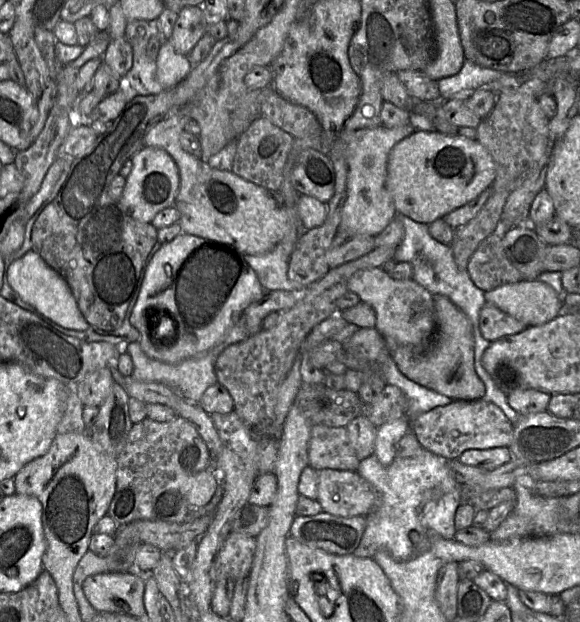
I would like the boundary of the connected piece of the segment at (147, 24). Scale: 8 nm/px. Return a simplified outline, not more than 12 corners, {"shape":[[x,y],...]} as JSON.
{"shape":[[158,19],[127,21],[124,38],[132,66],[120,86],[139,95],[164,91],[148,39],[136,28],[159,33]]}

